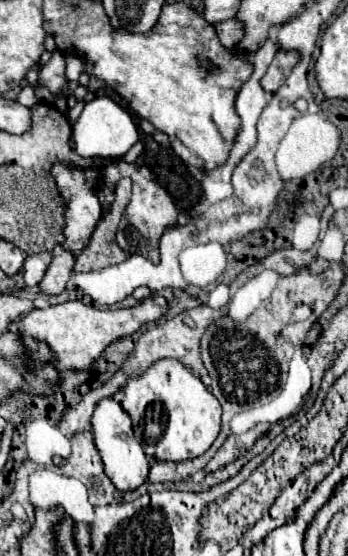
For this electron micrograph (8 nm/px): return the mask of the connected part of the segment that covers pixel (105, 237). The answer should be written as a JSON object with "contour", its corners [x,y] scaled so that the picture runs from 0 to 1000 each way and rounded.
{"contour":[[[356,318],[333,333],[328,372],[293,390],[276,415],[264,419],[259,437],[241,444],[241,451],[218,466],[213,484],[224,491],[287,487],[310,477],[328,477],[328,473],[345,473],[362,466],[362,455],[333,441],[328,423],[333,423],[333,408],[345,401],[345,390],[356,383],[356,372],[374,362],[374,351],[379,351],[379,326],[368,318]]]}

